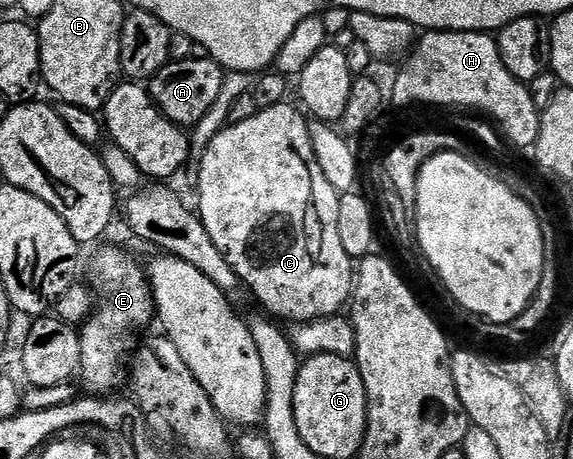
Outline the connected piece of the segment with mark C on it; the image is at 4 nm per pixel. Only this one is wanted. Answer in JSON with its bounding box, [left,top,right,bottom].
[197,103,353,323]

